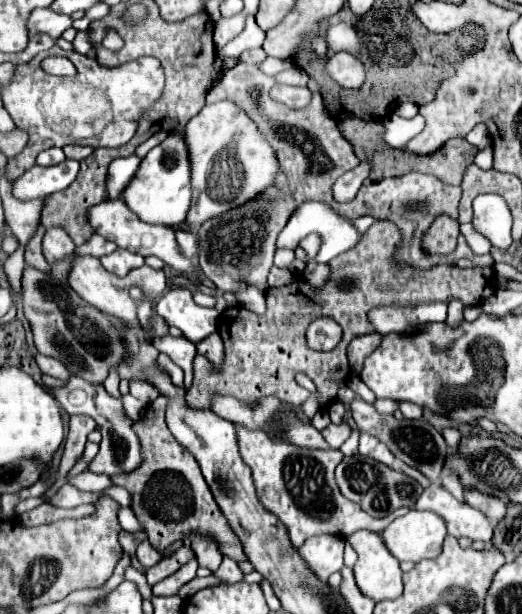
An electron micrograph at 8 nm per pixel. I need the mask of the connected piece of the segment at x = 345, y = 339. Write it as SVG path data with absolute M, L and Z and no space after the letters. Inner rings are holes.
M376 221L364 233L362 245L328 263L332 277L322 291L312 291L300 275L294 275L292 285L276 287L274 297L268 297L268 311L262 317L244 307L226 309L222 313L224 327L220 333L224 339L224 361L222 365L212 365L202 355L196 355L194 381L186 391L188 405L192 409L212 409L214 395L228 395L252 407L262 397L278 397L290 407L300 407L310 393L296 383L296 373L306 373L314 379L320 389L320 399L332 403L332 399L336 399L338 379L344 381L350 375L346 359L348 343L358 335L374 331L366 317L370 309L434 301L450 303L452 299L460 299L464 305L478 305L496 291L492 267L462 269L456 265L436 265L430 269L414 269L412 265L396 265L394 255L400 245L400 229L392 221ZM318 317L332 317L344 331L334 351L314 351L306 343L306 329Z

